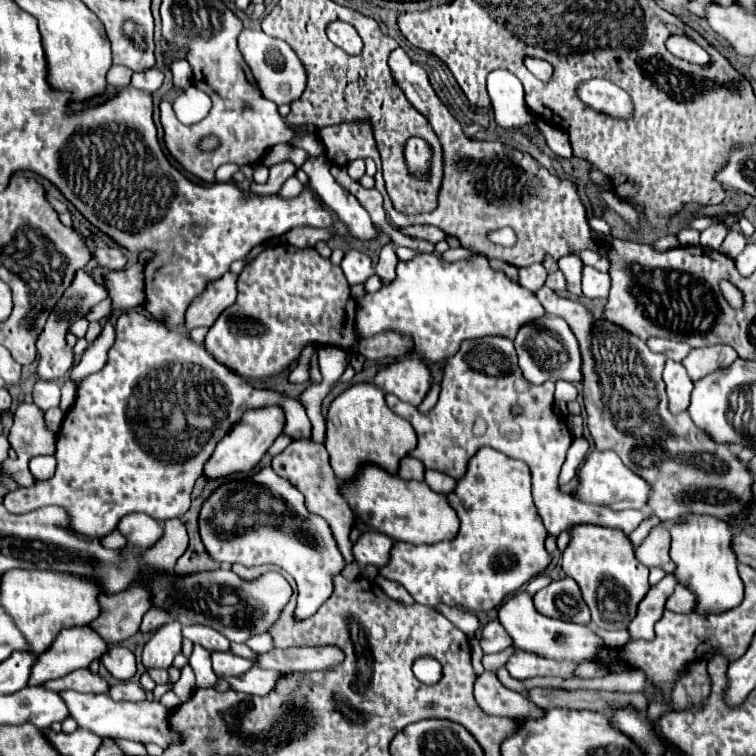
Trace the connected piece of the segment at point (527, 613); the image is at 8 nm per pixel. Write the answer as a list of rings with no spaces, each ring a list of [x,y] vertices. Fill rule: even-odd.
[[[524,591],[510,597],[498,609],[498,621],[508,631],[508,635],[512,637],[512,641],[518,649],[524,649],[530,653],[540,653],[540,655],[556,659],[556,661],[562,661],[562,659],[568,659],[568,661],[592,659],[594,661],[598,651],[604,647],[604,641],[598,635],[594,635],[586,625],[566,623],[566,621],[558,621],[558,619],[540,615],[532,605],[532,597],[526,595]]]

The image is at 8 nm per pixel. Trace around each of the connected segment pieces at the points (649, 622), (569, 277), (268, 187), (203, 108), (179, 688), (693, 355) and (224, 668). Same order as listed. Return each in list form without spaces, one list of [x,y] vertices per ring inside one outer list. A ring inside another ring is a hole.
[[[672,575],[664,577],[658,585],[650,587],[646,597],[638,605],[638,613],[634,621],[630,623],[628,631],[632,639],[654,639],[654,625],[662,617],[664,603],[668,595],[674,591],[674,587],[676,587],[676,579]]]
[[[566,255],[558,261],[558,267],[564,271],[566,275],[566,281],[568,281],[568,291],[572,295],[582,295],[582,289],[580,289],[580,275],[582,275],[582,261],[578,255]]]
[[[284,161],[284,163],[276,163],[270,167],[270,179],[266,185],[250,186],[250,192],[258,195],[269,195],[278,193],[278,189],[282,187],[282,183],[292,177],[296,171],[292,161]]]
[[[194,85],[188,87],[186,91],[182,91],[176,99],[174,99],[174,111],[176,117],[184,123],[184,125],[192,125],[198,123],[200,119],[204,119],[208,115],[208,111],[212,109],[212,99],[208,93],[196,89]]]
[[[184,665],[182,669],[180,669],[180,679],[178,679],[178,683],[172,687],[172,691],[178,695],[178,699],[180,701],[186,701],[190,695],[192,695],[192,691],[196,689],[196,683],[194,683],[194,673],[192,673],[192,667],[190,665]]]
[[[712,345],[712,347],[702,347],[702,349],[692,349],[688,353],[688,357],[682,359],[682,365],[686,367],[688,375],[692,381],[702,379],[704,375],[720,369],[720,367],[728,367],[738,359],[736,351],[728,345]]]
[[[212,653],[212,669],[218,679],[222,677],[242,677],[254,665],[248,659],[242,659],[232,653]]]

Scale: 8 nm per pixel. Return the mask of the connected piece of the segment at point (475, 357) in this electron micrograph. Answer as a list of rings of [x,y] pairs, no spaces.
[[[482,337],[464,341],[460,351],[446,359],[440,387],[438,403],[426,415],[398,397],[386,395],[388,407],[414,427],[418,447],[410,451],[410,455],[420,459],[426,469],[436,469],[454,479],[462,479],[470,457],[480,447],[494,447],[508,457],[528,463],[532,471],[532,489],[538,493],[538,513],[546,531],[552,535],[560,535],[560,531],[578,523],[594,523],[630,535],[644,517],[652,515],[650,511],[616,513],[608,507],[580,503],[572,495],[558,491],[558,473],[572,443],[572,435],[566,423],[554,415],[554,381],[532,387],[522,377],[522,371],[516,365],[514,345],[508,339]]]

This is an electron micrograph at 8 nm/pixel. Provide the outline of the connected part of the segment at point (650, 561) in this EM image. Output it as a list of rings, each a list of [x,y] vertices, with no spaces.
[[[658,525],[636,549],[636,557],[646,567],[660,567],[664,571],[674,571],[674,561],[670,559],[670,533],[664,525]]]

